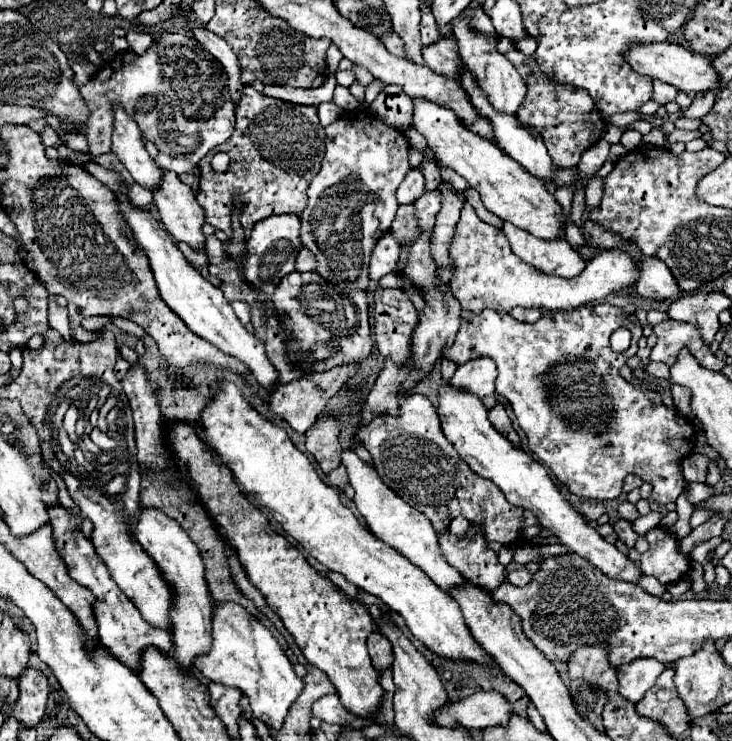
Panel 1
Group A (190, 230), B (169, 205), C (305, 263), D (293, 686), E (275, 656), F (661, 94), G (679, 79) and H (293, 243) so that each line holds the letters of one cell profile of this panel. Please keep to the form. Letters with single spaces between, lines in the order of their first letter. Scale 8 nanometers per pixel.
A B
C
D E
F
G
H

